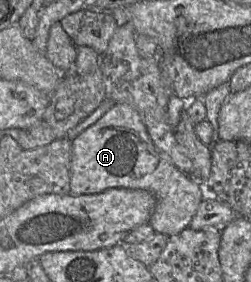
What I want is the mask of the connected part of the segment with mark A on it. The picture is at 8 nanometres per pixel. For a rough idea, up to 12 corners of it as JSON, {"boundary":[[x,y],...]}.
{"boundary":[[115,103],[71,142],[70,193],[156,198],[148,224],[188,227],[202,183]]}

